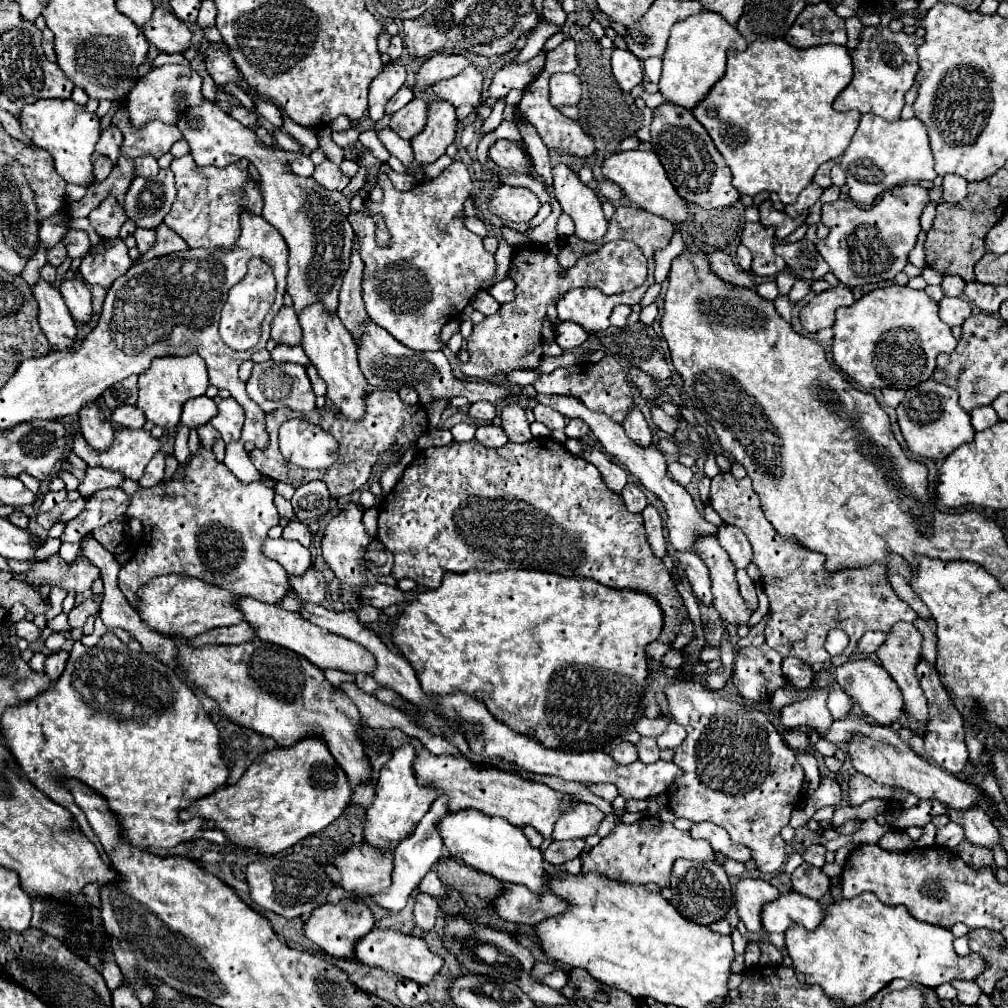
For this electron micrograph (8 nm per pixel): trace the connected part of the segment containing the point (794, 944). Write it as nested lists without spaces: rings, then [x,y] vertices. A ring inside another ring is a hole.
[[[862,893],[854,899],[840,899],[830,903],[822,923],[814,931],[808,931],[800,925],[792,925],[784,937],[788,955],[794,961],[794,971],[798,973],[798,981],[804,985],[822,987],[830,999],[840,999],[844,1007],[864,1005],[892,979],[908,979],[912,983],[920,983],[934,989],[942,983],[952,983],[956,979],[976,979],[976,975],[986,969],[980,955],[970,953],[966,957],[960,957],[954,953],[950,929],[922,923],[914,919],[906,907],[888,907],[880,903],[880,899],[872,893]]]

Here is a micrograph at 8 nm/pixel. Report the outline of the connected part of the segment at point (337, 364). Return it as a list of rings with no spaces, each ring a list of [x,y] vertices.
[[[312,303],[304,311],[298,313],[298,321],[302,327],[302,349],[308,355],[310,363],[318,369],[320,377],[328,385],[328,399],[334,407],[350,417],[362,419],[364,415],[364,395],[366,395],[366,379],[358,367],[356,359],[356,343],[350,331],[340,323],[336,313],[328,313],[322,303]]]

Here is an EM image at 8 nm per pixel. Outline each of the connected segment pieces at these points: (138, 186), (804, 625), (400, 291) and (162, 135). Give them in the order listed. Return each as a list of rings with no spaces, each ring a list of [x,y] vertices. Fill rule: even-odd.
[[[160,169],[152,179],[136,177],[124,197],[124,211],[140,229],[156,229],[170,211],[176,197],[174,175],[170,169]]]
[[[718,473],[710,487],[710,507],[722,517],[724,523],[742,529],[752,545],[752,563],[760,567],[762,589],[770,599],[770,619],[766,623],[766,645],[780,655],[792,655],[808,665],[830,661],[834,667],[846,663],[866,631],[888,631],[896,621],[914,621],[914,609],[892,595],[880,595],[876,591],[894,591],[886,579],[884,567],[874,563],[872,567],[852,567],[826,571],[824,555],[810,551],[796,539],[784,539],[760,511],[750,477],[736,479],[732,473]],[[830,629],[842,629],[848,633],[850,643],[838,655],[830,657],[824,649],[824,641]]]
[[[454,161],[448,169],[444,169],[436,179],[416,185],[410,191],[396,191],[390,179],[380,173],[380,187],[384,199],[380,203],[364,201],[364,207],[370,211],[378,211],[384,217],[384,223],[390,231],[390,245],[380,247],[376,241],[376,223],[364,213],[350,213],[350,223],[360,237],[362,259],[364,259],[364,287],[362,297],[366,303],[368,317],[384,327],[392,337],[416,351],[438,351],[442,349],[440,329],[454,315],[460,315],[462,309],[470,303],[470,299],[492,283],[494,277],[494,255],[488,253],[482,245],[482,237],[470,233],[464,227],[464,217],[460,217],[464,201],[472,191],[472,177],[464,163]]]
[[[120,107],[112,115],[112,125],[116,125],[124,135],[124,155],[130,159],[152,155],[160,159],[164,153],[170,151],[170,147],[182,139],[182,133],[176,125],[164,125],[162,121],[148,121],[142,127],[134,127],[128,111]]]

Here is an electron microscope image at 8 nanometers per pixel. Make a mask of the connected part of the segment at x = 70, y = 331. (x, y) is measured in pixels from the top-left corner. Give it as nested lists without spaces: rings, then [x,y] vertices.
[[[42,281],[32,287],[38,301],[38,323],[54,351],[70,351],[76,341],[76,325],[64,307],[62,295],[50,283]]]

